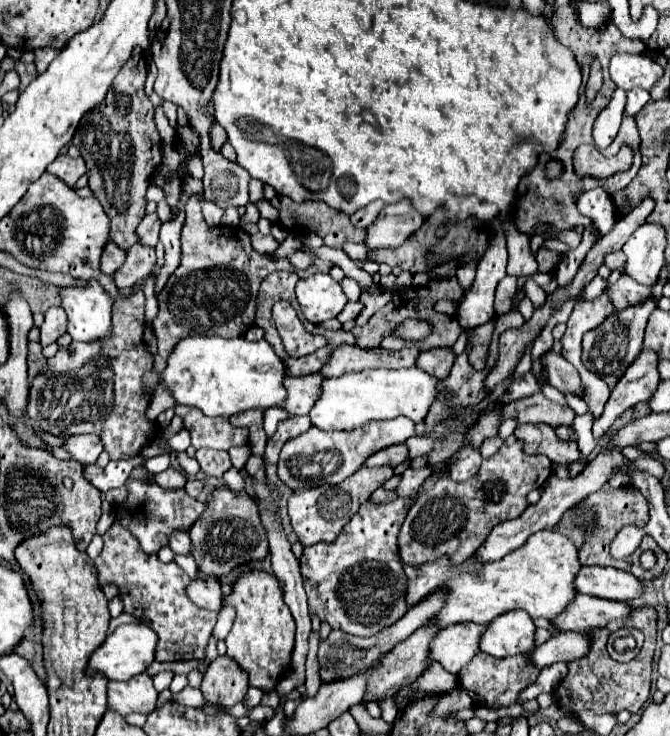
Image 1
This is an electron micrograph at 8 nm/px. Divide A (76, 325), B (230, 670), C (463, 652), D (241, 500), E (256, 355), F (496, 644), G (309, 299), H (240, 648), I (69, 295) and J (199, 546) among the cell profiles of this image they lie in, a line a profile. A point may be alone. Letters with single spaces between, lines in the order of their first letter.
A I
B
C
D J
E
F
G
H

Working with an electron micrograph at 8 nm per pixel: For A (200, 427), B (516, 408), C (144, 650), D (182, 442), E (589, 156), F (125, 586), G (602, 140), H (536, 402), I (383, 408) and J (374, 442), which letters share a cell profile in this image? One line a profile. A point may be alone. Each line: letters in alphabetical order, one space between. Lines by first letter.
A
B H
C
D
E
F
G
I
J

